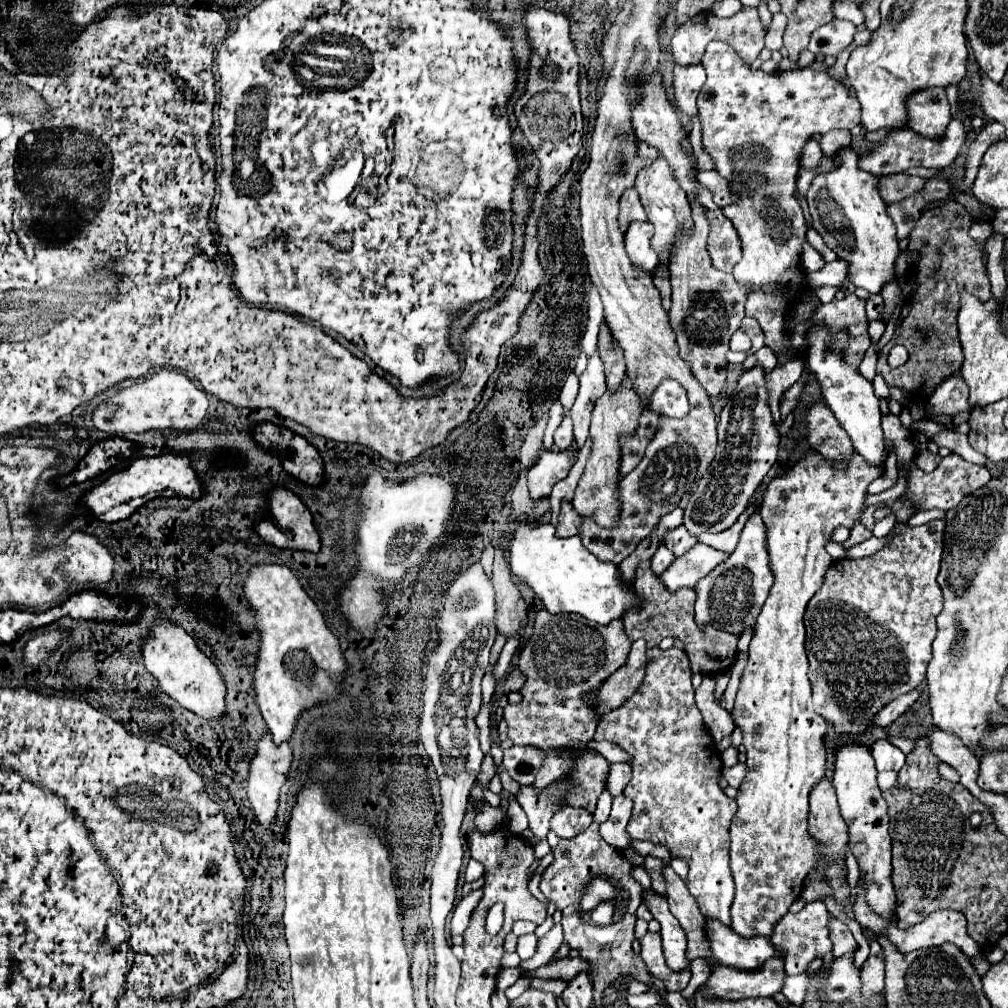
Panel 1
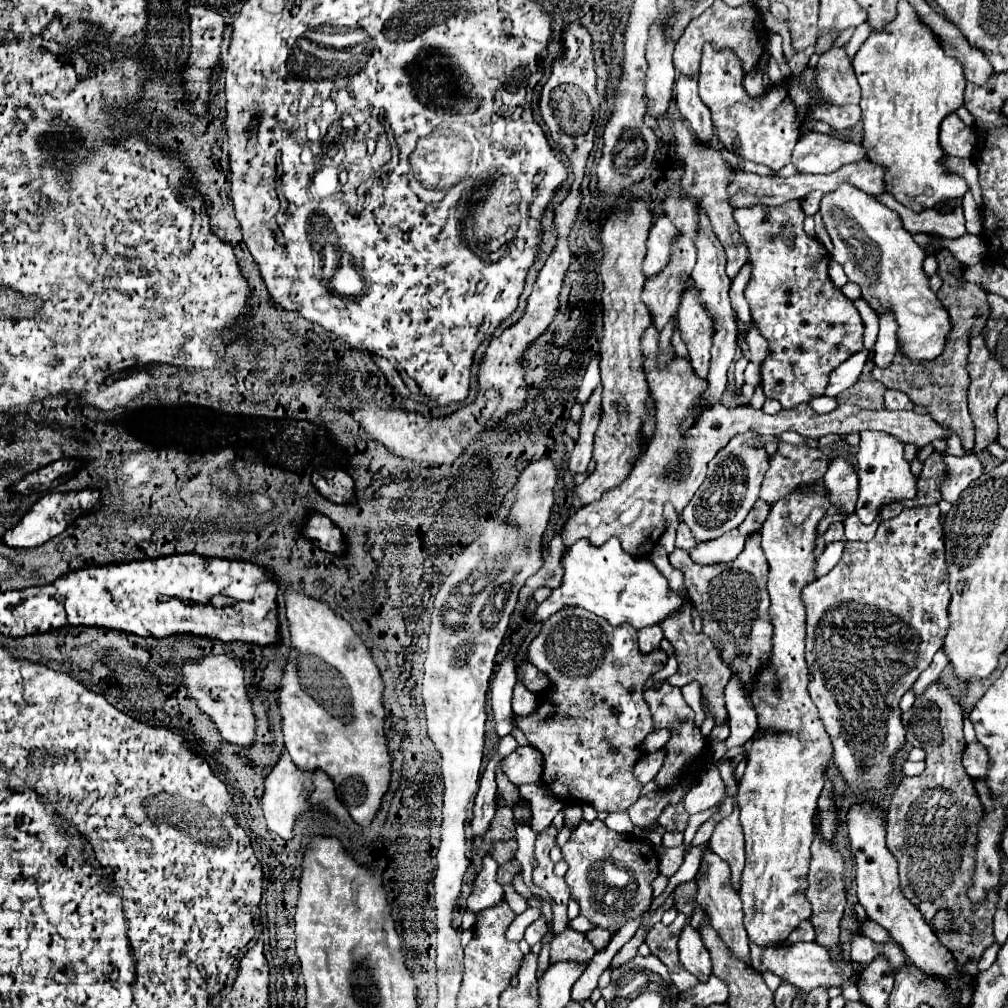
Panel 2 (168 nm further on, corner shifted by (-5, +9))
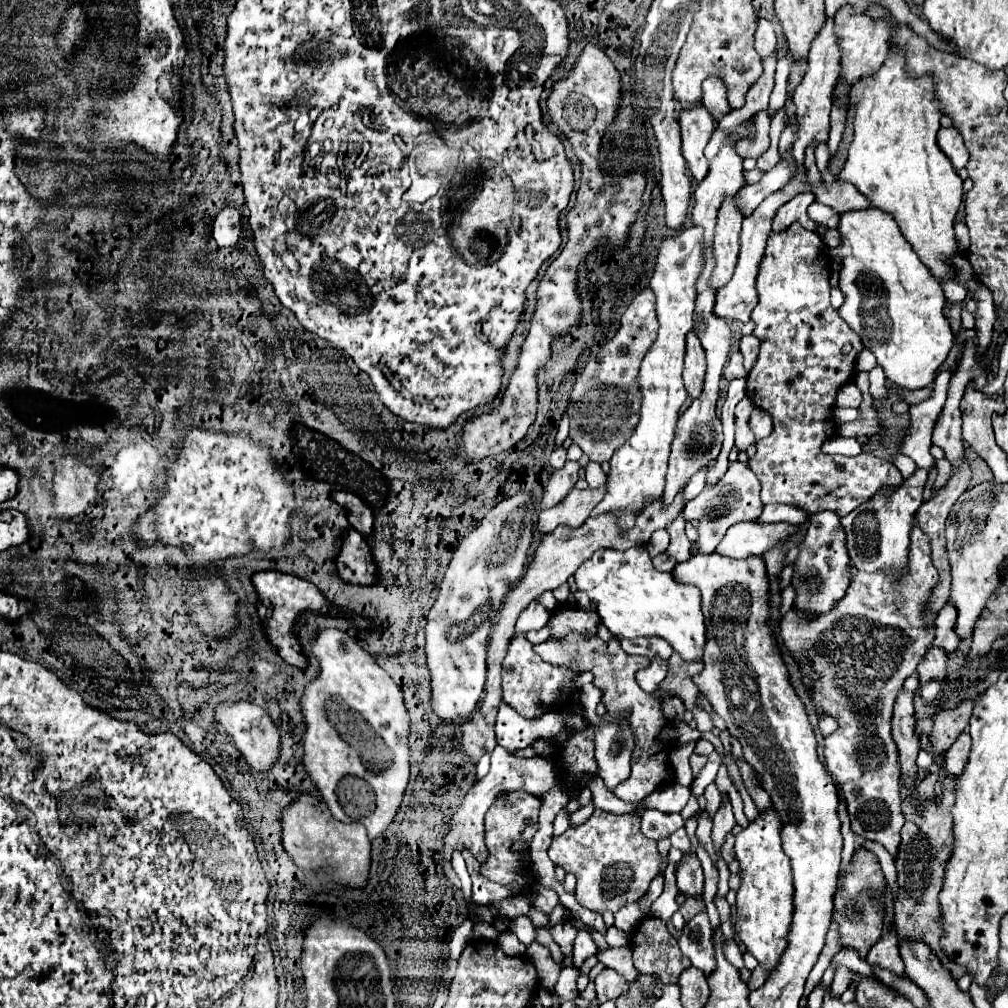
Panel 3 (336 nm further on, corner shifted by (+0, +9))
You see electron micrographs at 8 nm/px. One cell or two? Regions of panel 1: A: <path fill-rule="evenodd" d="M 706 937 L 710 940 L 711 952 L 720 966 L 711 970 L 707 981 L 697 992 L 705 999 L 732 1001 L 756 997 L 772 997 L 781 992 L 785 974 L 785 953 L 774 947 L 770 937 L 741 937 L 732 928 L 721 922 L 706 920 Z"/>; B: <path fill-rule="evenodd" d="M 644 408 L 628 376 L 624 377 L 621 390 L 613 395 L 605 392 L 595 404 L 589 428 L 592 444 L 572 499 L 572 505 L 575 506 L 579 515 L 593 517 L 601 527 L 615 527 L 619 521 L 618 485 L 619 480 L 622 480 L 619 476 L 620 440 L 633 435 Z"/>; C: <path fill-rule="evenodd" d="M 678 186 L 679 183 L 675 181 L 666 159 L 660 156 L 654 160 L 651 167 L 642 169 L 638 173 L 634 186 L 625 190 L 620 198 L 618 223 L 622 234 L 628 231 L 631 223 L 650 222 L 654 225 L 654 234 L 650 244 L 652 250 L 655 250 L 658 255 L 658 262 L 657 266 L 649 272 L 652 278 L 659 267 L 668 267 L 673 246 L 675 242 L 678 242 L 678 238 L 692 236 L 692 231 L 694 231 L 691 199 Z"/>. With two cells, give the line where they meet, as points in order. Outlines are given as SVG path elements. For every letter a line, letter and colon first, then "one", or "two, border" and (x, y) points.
A: two, border (783, 960), (774, 957), (756, 970), (749, 971), (720, 965)
B: one
C: two, border (634, 186), (640, 204), (648, 221)

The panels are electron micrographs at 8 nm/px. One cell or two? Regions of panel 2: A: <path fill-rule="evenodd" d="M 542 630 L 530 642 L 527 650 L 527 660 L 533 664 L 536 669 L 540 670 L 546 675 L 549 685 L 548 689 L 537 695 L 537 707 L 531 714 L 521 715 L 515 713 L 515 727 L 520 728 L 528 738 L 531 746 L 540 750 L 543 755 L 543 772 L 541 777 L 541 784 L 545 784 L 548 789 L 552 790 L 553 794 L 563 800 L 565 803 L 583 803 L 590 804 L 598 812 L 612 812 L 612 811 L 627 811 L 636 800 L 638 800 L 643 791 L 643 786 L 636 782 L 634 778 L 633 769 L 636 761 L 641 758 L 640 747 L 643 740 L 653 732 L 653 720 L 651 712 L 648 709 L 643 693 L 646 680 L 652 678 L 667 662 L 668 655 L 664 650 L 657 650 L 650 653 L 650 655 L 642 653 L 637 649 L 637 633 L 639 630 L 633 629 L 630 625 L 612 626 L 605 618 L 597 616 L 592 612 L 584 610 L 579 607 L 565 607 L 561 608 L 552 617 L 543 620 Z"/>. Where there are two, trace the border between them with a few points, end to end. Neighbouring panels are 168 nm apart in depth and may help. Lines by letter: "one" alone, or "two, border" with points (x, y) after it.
A: one

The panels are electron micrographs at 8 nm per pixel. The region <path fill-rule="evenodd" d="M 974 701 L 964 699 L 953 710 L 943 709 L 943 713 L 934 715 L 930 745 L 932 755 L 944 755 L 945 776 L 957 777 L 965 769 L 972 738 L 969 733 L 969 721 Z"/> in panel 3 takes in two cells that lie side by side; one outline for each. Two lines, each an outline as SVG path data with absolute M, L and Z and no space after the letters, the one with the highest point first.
M964 699L953 710L943 709L943 713L934 715L930 745L932 755L944 755L961 732L968 730L974 701Z
M969 730L961 732L951 748L944 754L945 757L945 776L957 777L965 769L969 752L972 746L972 738Z

